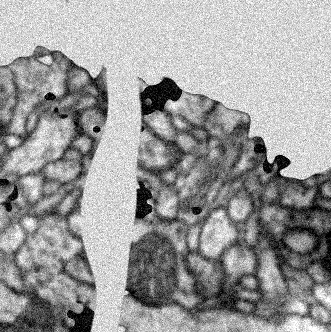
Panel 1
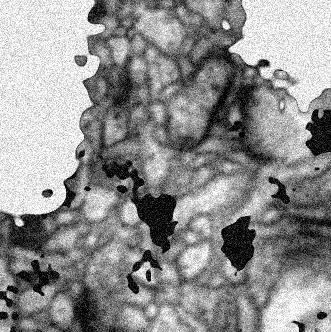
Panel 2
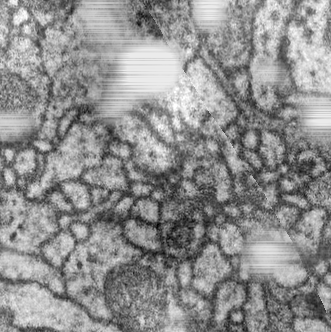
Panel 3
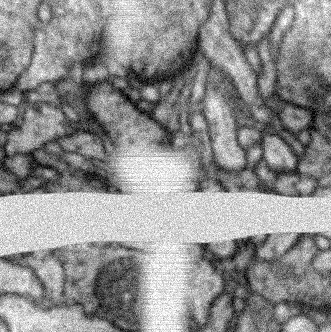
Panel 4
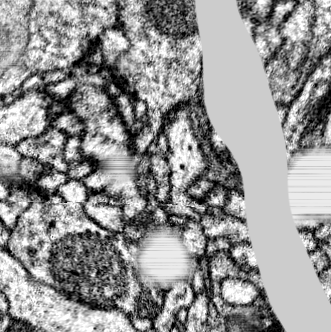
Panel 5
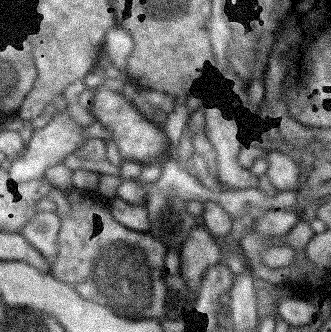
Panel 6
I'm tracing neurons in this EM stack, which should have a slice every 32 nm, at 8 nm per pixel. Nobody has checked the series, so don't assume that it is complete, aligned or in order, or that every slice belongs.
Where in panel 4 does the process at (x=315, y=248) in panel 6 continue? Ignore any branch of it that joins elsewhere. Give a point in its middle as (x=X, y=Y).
(x=328, y=262)

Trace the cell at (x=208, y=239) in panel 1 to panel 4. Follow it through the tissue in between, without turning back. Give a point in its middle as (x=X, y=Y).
(x=208, y=283)

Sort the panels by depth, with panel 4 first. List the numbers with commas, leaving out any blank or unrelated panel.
4, 2, 6, 5, 3, 1

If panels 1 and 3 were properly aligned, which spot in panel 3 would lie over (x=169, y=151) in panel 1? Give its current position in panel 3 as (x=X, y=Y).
(x=170, y=154)

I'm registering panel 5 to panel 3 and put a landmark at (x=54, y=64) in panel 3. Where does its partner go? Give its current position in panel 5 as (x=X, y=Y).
(x=39, y=21)

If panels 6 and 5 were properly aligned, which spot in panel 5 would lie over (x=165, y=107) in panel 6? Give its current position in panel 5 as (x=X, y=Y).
(x=143, y=117)

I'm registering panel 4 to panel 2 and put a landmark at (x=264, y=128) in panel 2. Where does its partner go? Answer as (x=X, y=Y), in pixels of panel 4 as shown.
(x=168, y=49)

